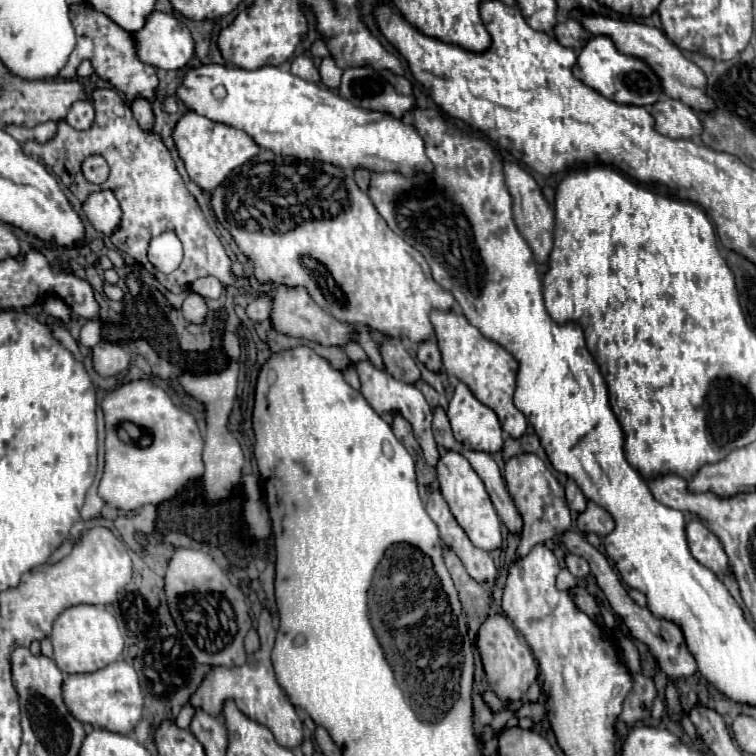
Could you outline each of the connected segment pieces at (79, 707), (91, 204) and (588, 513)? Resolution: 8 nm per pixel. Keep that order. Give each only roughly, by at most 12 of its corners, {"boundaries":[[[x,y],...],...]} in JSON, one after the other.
{"boundaries":[[[117,660],[71,674],[77,720],[131,734],[143,714],[137,672]],[[111,190],[89,194],[83,212],[105,236],[121,222]],[[595,502],[579,516],[581,532],[595,532],[603,538],[613,532],[615,522]]]}

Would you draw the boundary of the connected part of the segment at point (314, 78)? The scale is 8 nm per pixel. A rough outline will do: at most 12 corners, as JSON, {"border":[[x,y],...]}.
{"border":[[307,54],[291,62],[291,74],[321,82],[319,70],[313,58]]}

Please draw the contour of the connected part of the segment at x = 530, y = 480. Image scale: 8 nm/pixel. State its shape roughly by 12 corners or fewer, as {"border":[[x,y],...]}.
{"border":[[537,454],[505,462],[523,518],[517,554],[571,528],[565,488]]}

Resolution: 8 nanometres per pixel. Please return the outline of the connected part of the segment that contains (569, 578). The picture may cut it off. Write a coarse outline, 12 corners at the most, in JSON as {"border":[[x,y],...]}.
{"border":[[567,568],[557,574],[557,588],[569,590],[579,586],[575,578]]}

